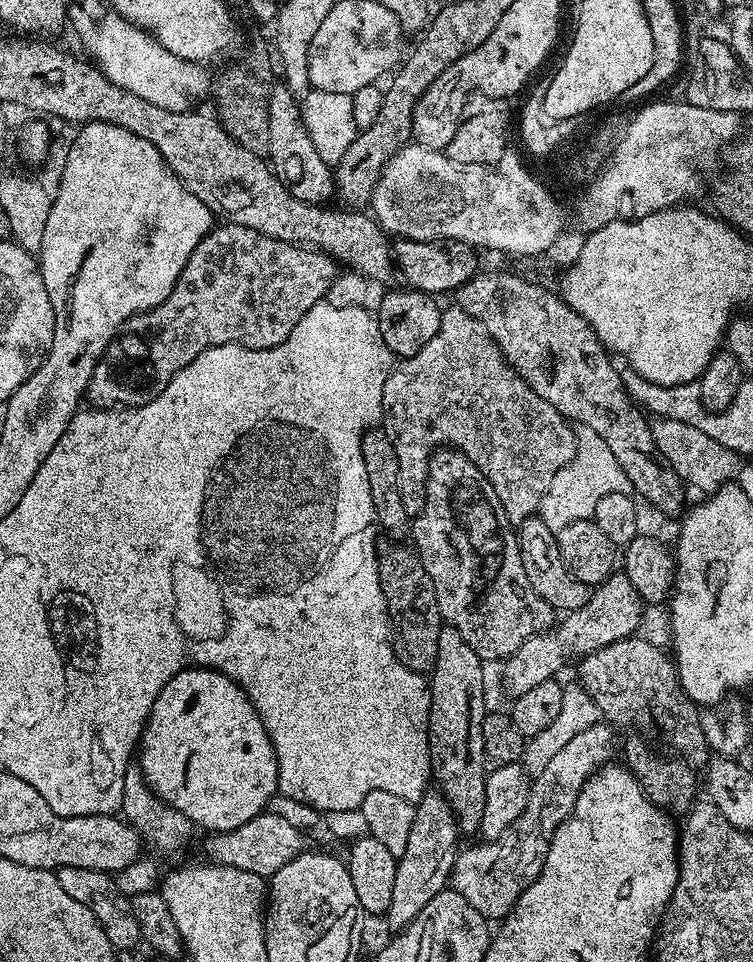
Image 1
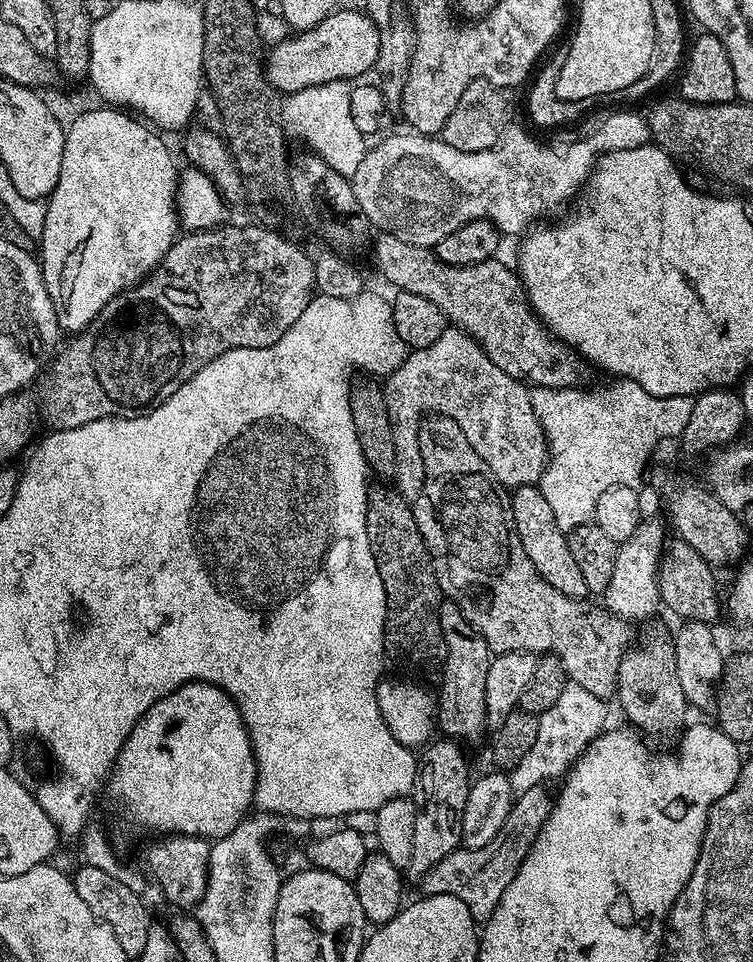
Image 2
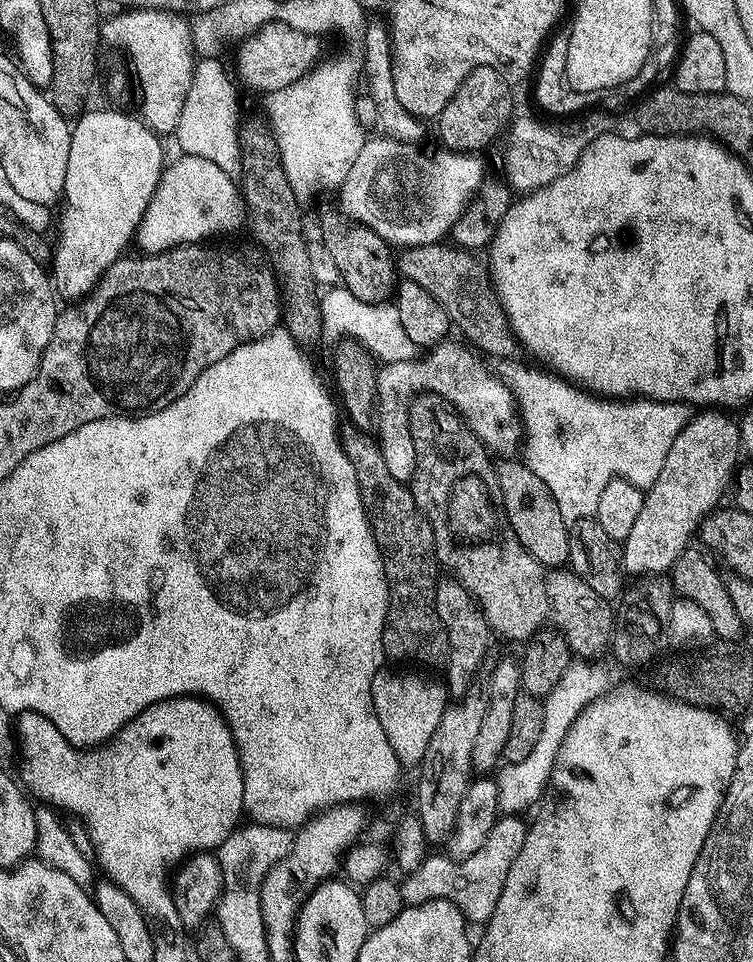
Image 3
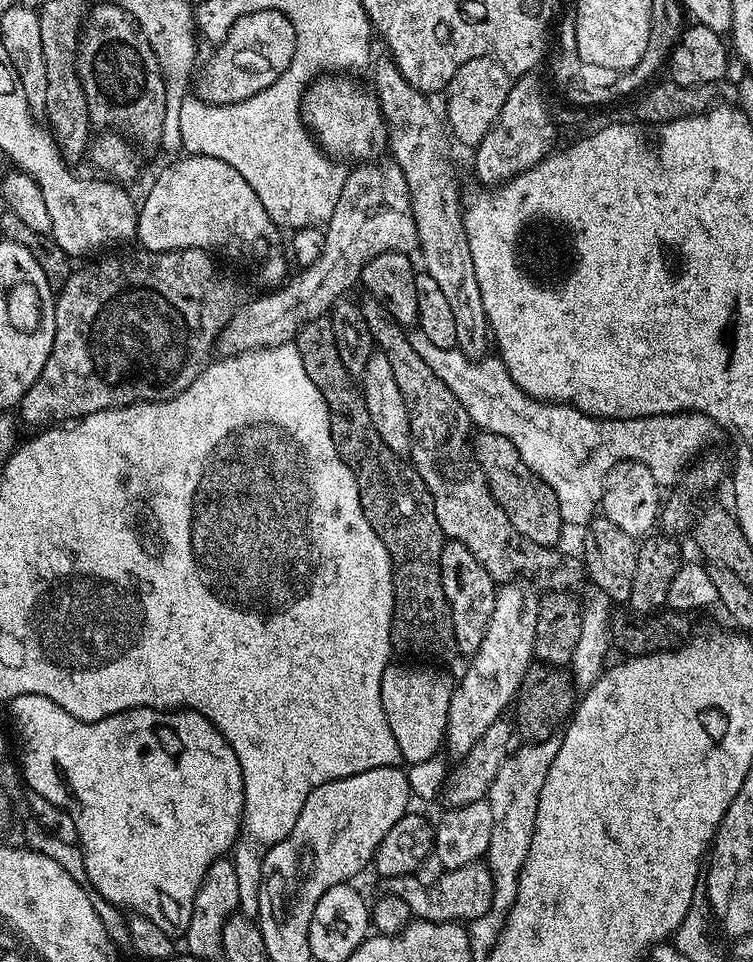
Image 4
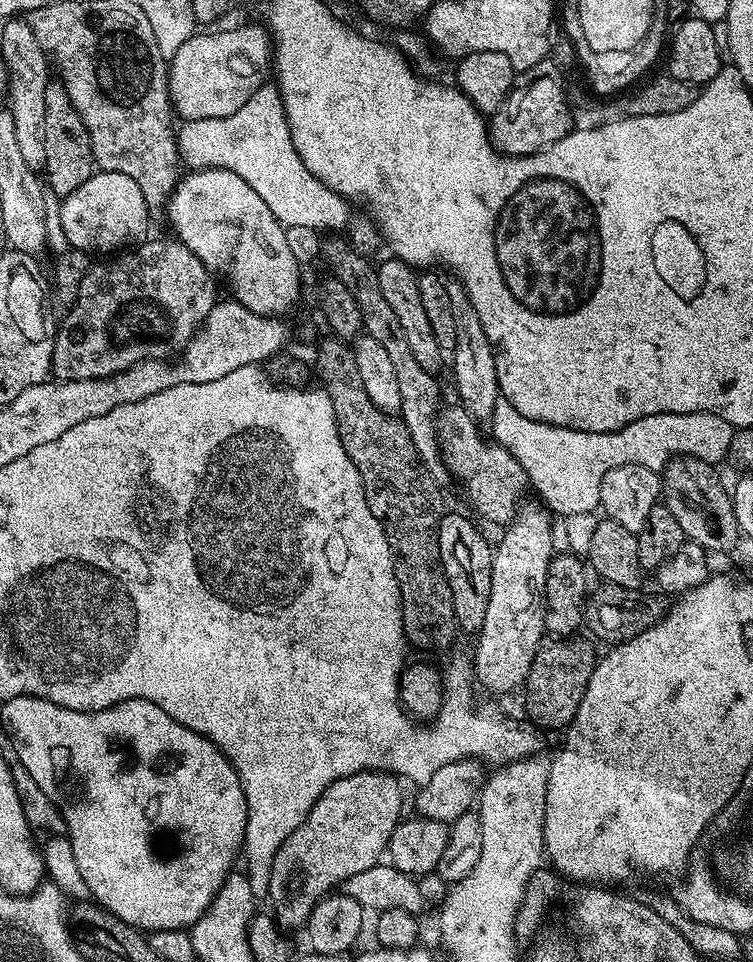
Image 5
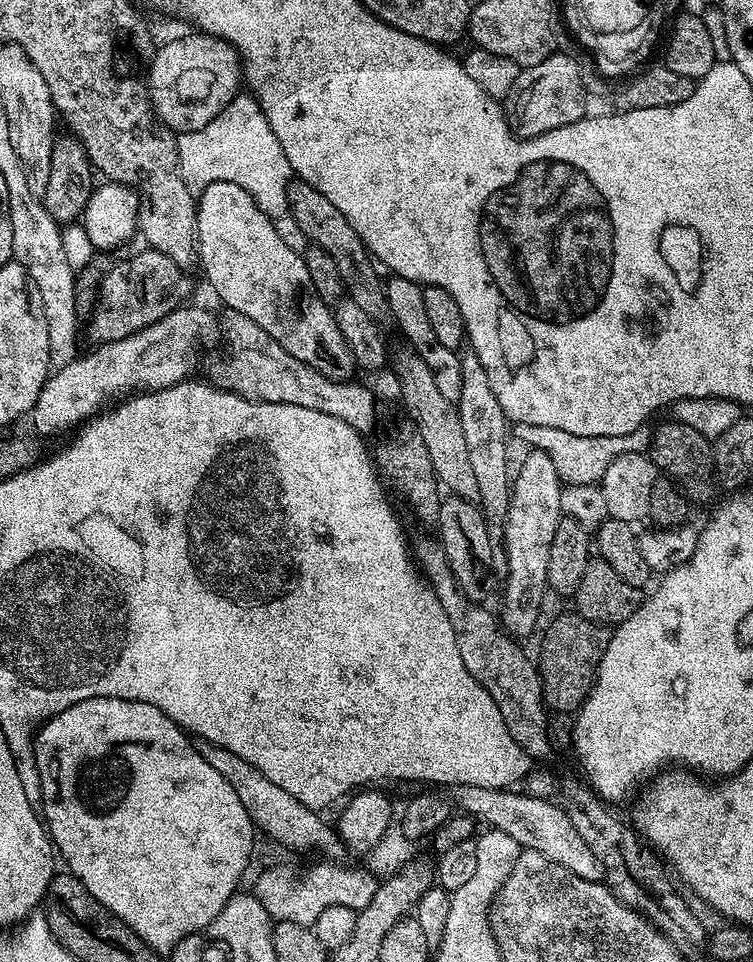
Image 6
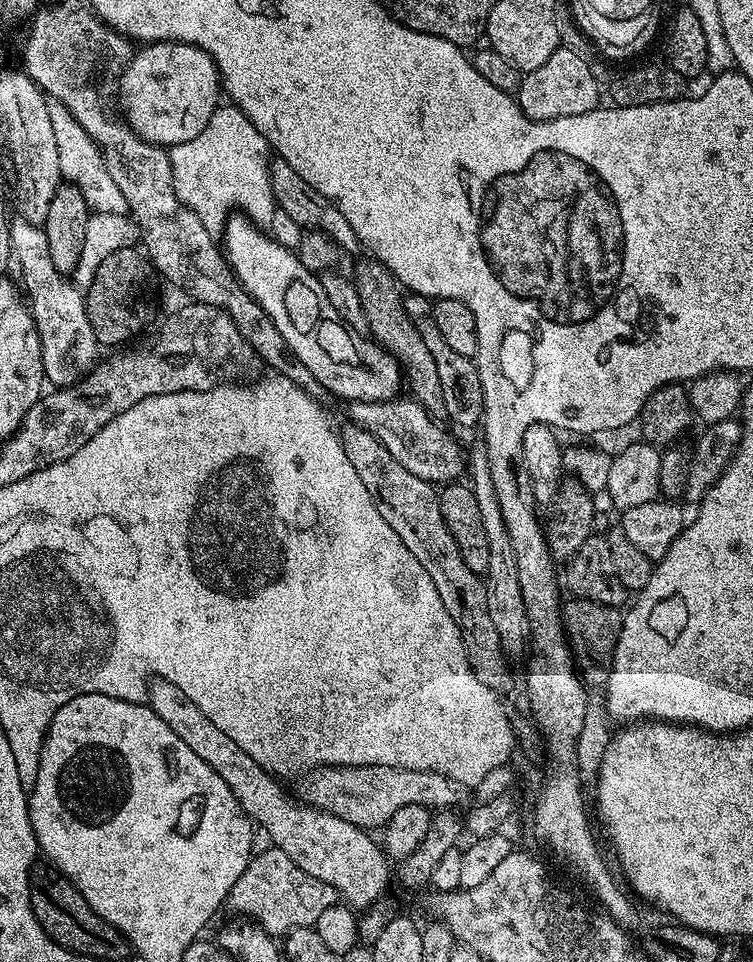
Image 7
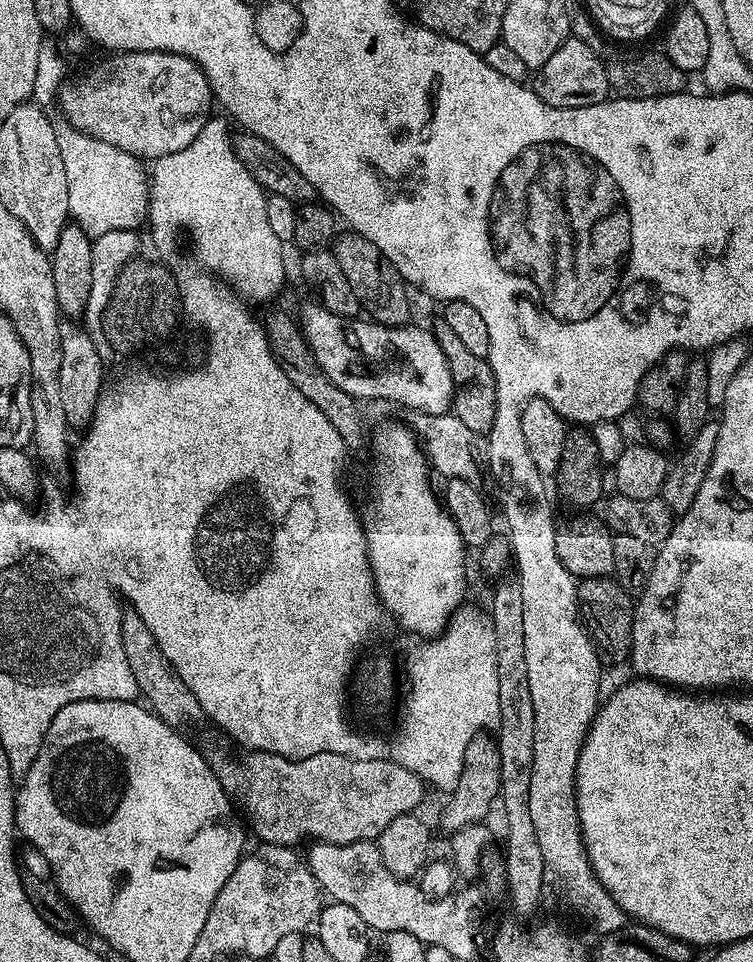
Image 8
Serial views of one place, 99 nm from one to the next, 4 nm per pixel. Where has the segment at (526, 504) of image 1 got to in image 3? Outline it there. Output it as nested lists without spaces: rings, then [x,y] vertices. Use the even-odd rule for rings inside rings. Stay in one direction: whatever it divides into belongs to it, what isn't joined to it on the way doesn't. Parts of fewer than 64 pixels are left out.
[[[452,343],[436,345],[434,351],[427,355],[429,358],[425,364],[420,364],[419,359],[394,360],[385,363],[376,373],[378,386],[374,435],[382,450],[382,458],[394,478],[408,482],[416,473],[414,438],[410,438],[408,407],[420,393],[435,394],[445,400],[451,400],[453,408],[467,420],[472,433],[493,453],[504,452],[507,448],[512,448],[515,444],[517,447],[521,443],[522,425],[512,391],[504,385],[493,369],[491,372],[479,360],[481,357],[471,347],[459,348]]]

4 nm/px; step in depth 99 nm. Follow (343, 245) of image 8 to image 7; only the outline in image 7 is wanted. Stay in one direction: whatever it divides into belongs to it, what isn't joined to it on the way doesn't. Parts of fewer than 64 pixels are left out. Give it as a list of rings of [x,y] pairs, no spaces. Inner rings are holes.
[[[367,258],[356,268],[354,283],[358,290],[358,298],[362,302],[362,310],[366,314],[368,332],[371,339],[380,344],[388,353],[402,362],[406,373],[406,388],[411,399],[433,414],[443,413],[442,382],[438,382],[438,369],[434,367],[434,357],[426,350],[426,342],[422,342],[422,334],[410,322],[404,305],[405,293],[395,276],[385,264],[375,258]]]

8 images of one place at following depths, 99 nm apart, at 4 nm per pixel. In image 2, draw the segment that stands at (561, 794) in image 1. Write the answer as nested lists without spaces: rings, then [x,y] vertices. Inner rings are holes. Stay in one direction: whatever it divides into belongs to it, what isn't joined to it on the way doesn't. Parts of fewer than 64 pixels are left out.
[[[541,786],[519,793],[513,799],[510,814],[502,830],[498,830],[494,842],[473,849],[461,846],[446,854],[446,858],[442,858],[442,862],[438,862],[438,866],[430,869],[419,881],[419,891],[426,896],[450,894],[454,898],[462,898],[462,902],[470,906],[470,914],[477,922],[487,920],[494,906],[498,906],[502,890],[510,886],[510,878],[518,874],[518,866],[522,866],[534,838],[540,833],[550,814],[554,800],[551,795],[548,797],[546,789],[547,787]]]

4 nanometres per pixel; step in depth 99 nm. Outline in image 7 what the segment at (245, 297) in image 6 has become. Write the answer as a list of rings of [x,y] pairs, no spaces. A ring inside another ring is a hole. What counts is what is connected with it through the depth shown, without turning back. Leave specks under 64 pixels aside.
[[[233,215],[224,226],[222,251],[236,281],[262,310],[266,310],[270,322],[278,326],[278,334],[286,338],[286,346],[290,346],[293,356],[314,374],[325,393],[333,392],[344,402],[397,399],[402,392],[401,361],[375,340],[343,324],[338,310],[330,306],[330,298],[326,298],[322,290],[320,276],[302,266],[293,249],[282,246],[267,231],[259,232],[256,228],[259,227],[247,216]]]

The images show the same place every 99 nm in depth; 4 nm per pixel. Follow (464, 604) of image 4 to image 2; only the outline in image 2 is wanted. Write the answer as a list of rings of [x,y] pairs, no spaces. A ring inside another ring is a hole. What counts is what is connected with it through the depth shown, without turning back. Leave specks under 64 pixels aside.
[[[451,602],[440,605],[440,625],[442,638],[446,638],[446,658],[440,680],[440,692],[435,697],[436,715],[439,731],[445,737],[465,745],[476,744],[486,733],[488,715],[486,714],[486,670],[490,653],[486,642],[466,622],[458,606]]]

